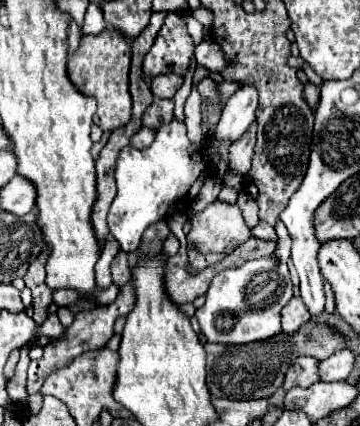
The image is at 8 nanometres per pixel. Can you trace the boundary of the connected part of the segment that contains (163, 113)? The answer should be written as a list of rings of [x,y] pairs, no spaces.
[[[153,100],[153,104],[143,114],[143,126],[157,130],[159,126],[171,122],[173,118],[173,100]]]

